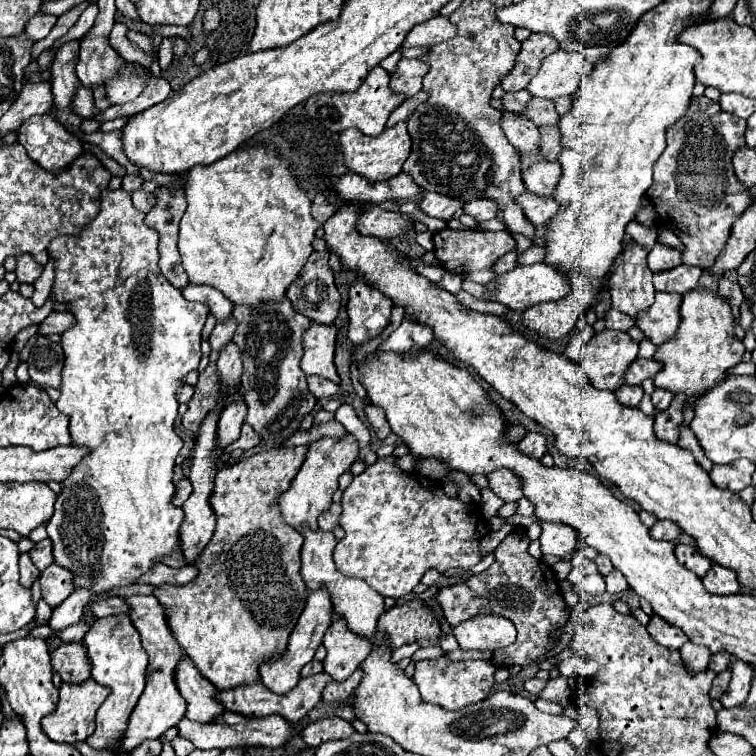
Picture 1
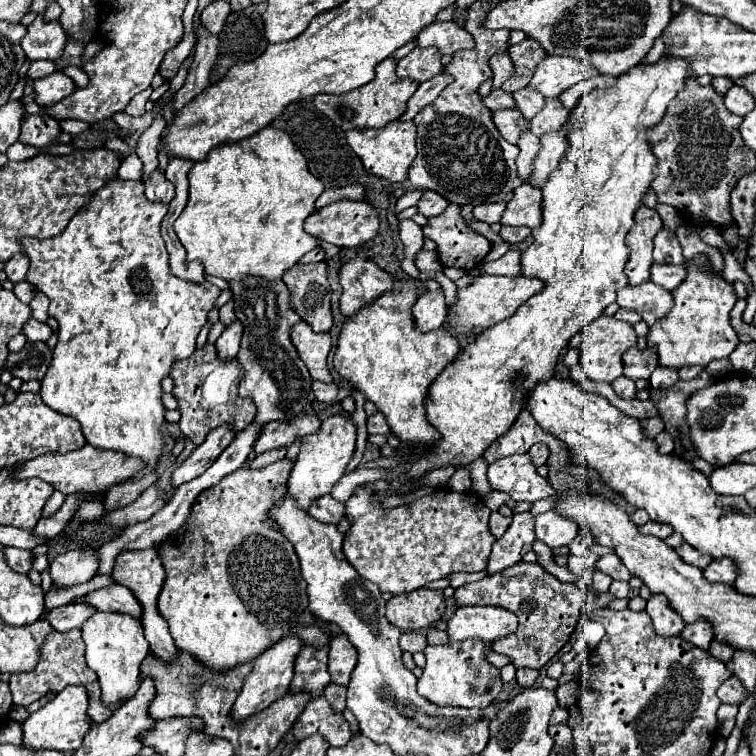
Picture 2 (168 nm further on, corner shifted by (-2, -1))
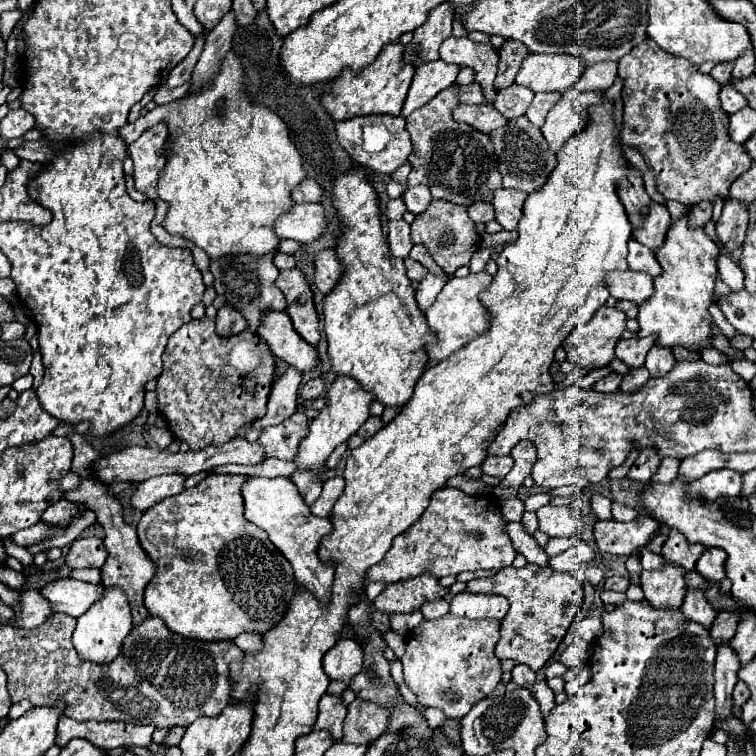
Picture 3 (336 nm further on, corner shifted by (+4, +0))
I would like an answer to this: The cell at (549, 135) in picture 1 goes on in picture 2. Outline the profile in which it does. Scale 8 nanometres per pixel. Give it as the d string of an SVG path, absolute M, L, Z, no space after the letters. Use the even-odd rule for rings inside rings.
M557 97L545 99L545 107L531 119L529 129L537 137L541 137L545 131L557 131L567 119L569 119L569 109L565 109Z

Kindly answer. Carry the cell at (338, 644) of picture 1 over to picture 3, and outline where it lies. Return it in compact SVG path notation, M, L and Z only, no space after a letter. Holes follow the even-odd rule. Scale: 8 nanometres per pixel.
M341 638L325 656L323 670L329 678L349 684L349 680L361 670L363 648L351 638Z

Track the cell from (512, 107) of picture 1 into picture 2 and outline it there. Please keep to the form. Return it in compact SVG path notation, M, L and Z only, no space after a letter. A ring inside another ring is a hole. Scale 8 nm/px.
M491 89L491 93L487 97L483 97L483 103L487 109L509 109L509 107L515 107L513 99L511 99L511 93L503 91L503 89Z

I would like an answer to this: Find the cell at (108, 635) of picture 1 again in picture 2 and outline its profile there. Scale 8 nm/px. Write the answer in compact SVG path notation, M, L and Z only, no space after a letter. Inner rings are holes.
M95 613L91 615L91 619L85 621L81 633L85 643L87 665L97 673L101 683L103 703L113 705L117 701L131 699L131 695L135 695L135 691L139 689L141 661L149 653L141 621L125 613Z

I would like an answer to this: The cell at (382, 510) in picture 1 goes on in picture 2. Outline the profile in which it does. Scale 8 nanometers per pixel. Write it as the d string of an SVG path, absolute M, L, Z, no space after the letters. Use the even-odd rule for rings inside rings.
M363 485L345 503L345 515L353 525L345 535L343 553L363 579L399 595L451 573L485 571L495 537L489 531L491 509L481 497L437 489L411 505L383 509L371 495L373 491Z

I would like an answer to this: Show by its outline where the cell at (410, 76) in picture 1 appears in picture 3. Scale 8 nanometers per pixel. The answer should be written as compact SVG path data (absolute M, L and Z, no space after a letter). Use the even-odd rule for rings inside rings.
M449 2L439 4L427 16L427 22L415 30L413 40L405 46L403 62L411 66L421 66L425 62L433 62L439 58L439 46L451 34L453 22L453 6Z

